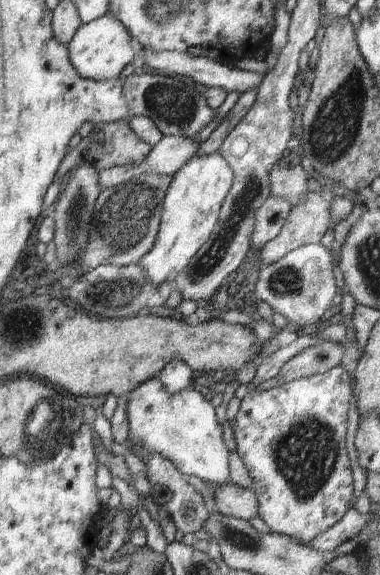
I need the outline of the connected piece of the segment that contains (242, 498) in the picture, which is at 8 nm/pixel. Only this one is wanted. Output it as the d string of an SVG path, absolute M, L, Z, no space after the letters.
M232 482L209 484L214 488L214 502L220 513L245 521L257 516L257 498L252 489L245 489Z

